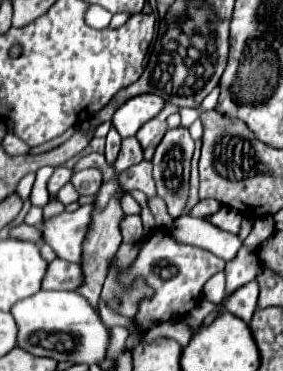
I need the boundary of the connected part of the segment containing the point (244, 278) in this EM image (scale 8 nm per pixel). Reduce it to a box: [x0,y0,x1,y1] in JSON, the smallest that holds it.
[225,246,259,294]

